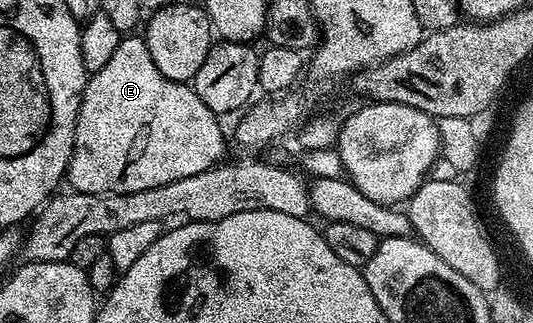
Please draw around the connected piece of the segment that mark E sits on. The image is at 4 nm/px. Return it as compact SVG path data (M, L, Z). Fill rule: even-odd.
M137 33L130 34L128 37L122 38L119 49L115 49L115 53L112 55L111 61L107 61L107 65L103 65L103 69L92 72L88 76L85 92L81 95L81 108L77 114L75 145L67 172L67 183L70 183L68 186L74 191L92 195L114 195L115 193L139 193L139 189L155 189L159 185L179 181L179 177L195 177L195 173L203 173L224 156L221 155L225 151L225 135L221 132L221 123L222 120L214 115L211 109L207 109L207 105L203 105L203 101L194 93L189 83L176 83L163 77L163 73L159 73L159 69L155 69L155 61L151 61L151 53L144 38Z

